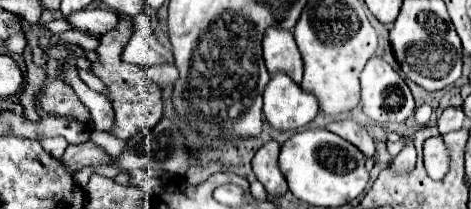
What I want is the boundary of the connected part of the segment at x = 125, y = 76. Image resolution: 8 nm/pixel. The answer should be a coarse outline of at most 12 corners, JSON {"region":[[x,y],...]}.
{"region":[[130,18],[100,38],[92,74],[114,106],[111,134],[128,140],[162,118],[145,72],[118,60]]}

